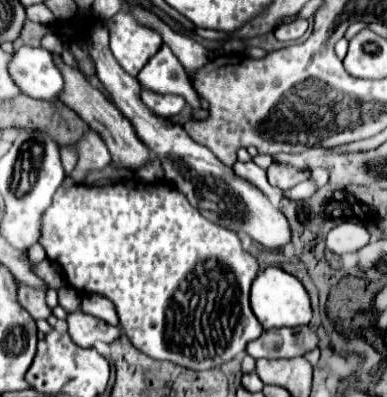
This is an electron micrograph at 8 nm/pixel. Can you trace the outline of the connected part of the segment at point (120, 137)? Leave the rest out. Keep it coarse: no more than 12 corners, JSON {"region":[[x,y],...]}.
{"region":[[79,70],[63,72],[61,102],[107,144],[113,164],[137,170],[151,152],[131,122]]}

